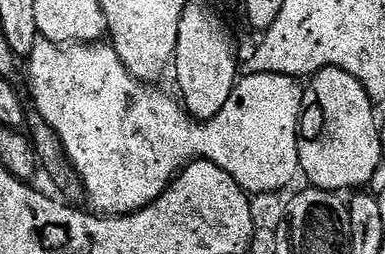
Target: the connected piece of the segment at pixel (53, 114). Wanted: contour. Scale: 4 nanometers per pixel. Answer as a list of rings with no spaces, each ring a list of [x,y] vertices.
[[[37,46],[27,60],[32,103],[40,114],[39,122],[53,131],[63,158],[70,167],[72,162],[92,202],[91,210],[101,216],[134,215],[155,203],[173,178],[179,176],[182,168],[191,164],[197,156],[215,167],[221,167],[241,189],[253,196],[283,192],[283,187],[300,171],[296,140],[300,130],[302,91],[287,77],[248,77],[245,83],[237,82],[221,111],[203,125],[197,125],[175,98],[172,100],[164,95],[156,95],[150,99],[140,91],[135,93],[135,84],[119,62],[92,63],[89,67],[79,67],[76,63],[67,63],[52,51],[55,50],[51,46]]]

